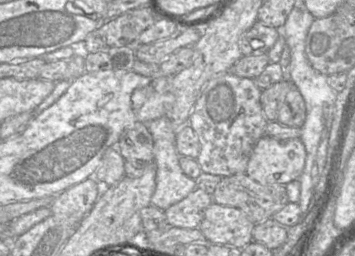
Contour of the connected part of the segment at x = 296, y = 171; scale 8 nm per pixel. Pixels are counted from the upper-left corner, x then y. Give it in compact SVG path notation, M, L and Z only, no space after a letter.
M263 136L252 150L245 173L261 184L287 184L300 177L305 160L306 149L300 138L279 140Z

